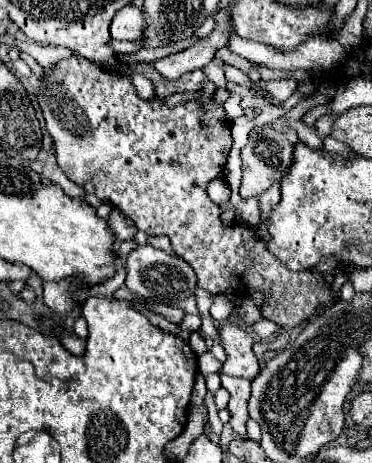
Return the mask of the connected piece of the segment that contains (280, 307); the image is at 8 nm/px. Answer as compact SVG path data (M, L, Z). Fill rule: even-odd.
M73 54L71 58L67 60L61 60L57 62L57 66L47 72L45 76L45 82L47 82L47 90L45 90L45 96L39 96L39 104L41 104L41 110L43 110L43 116L45 116L45 122L47 122L47 130L49 134L53 136L53 142L55 142L55 154L57 154L57 164L59 168L67 174L67 178L71 178L73 182L77 182L79 186L83 182L91 182L93 188L95 188L95 194L99 200L107 200L111 202L115 208L119 208L121 212L125 212L137 226L137 230L153 236L153 234L165 234L169 240L171 240L171 248L181 256L185 258L193 270L197 272L197 278L199 278L199 288L211 292L211 294L221 294L221 292L227 292L227 290L233 290L233 292L243 292L243 290L259 290L263 294L263 306L261 306L261 316L267 318L267 320L273 320L275 324L279 324L281 328L297 328L301 326L303 322L307 322L309 318L313 318L317 312L319 312L319 306L325 306L329 302L335 300L333 296L333 290L331 290L331 284L327 284L323 280L323 274L317 272L317 270L309 270L309 272L291 272L287 270L283 264L279 264L279 260L267 250L267 246L263 244L261 240L261 230L267 230L269 228L269 220L267 218L261 218L259 226L245 226L243 222L235 222L233 226L221 222L221 208L217 204L213 204L207 196L207 184L215 178L219 178L223 174L223 168L225 168L225 162L227 162L227 156L229 156L229 150L233 146L233 136L231 136L231 126L227 122L227 112L223 108L223 104L217 104L215 102L215 84L211 82L203 82L201 90L197 90L197 94L201 94L201 98L191 98L187 102L181 102L177 106L167 106L161 98L151 98L151 100L141 100L137 96L137 90L131 82L129 76L121 74L121 72L113 72L109 68L101 68L97 64L93 64L91 60L79 56L79 54Z

